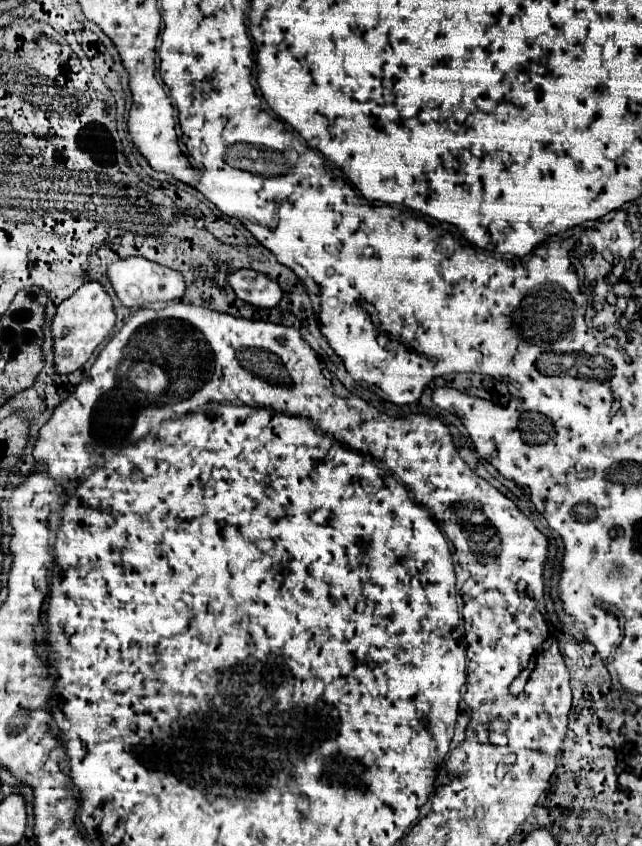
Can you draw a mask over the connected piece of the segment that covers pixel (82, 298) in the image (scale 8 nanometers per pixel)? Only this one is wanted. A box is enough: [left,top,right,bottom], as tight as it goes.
[53,282,115,374]

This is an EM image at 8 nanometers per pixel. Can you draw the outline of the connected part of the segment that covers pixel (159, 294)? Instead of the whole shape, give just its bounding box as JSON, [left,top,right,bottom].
[107,256,187,308]

